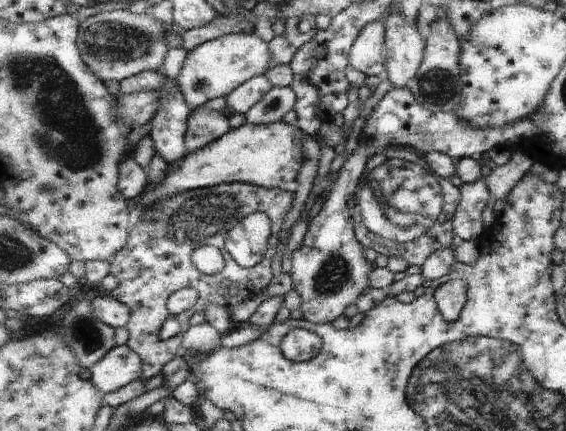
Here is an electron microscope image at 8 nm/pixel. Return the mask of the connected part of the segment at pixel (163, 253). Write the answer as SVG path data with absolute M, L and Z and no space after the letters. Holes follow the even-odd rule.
M224 183L186 191L150 211L139 209L139 215L133 220L129 244L110 261L111 275L119 281L119 286L111 291L109 297L132 309L132 319L126 325L130 331L130 341L127 345L144 361L141 379L148 381L160 375L166 365L180 355L182 339L190 330L190 319L195 313L203 312L212 303L223 306L231 313L234 306L268 289L268 285L272 283L272 257L276 255L278 233L286 215L292 209L294 194L251 183ZM252 213L264 213L270 219L271 237L260 264L244 268L238 266L226 249L226 235ZM206 245L218 247L224 253L227 265L216 275L202 273L194 265L192 254L196 249ZM187 287L198 292L197 302L189 310L179 315L172 315L166 307L166 300L172 293ZM168 319L178 321L181 332L173 338L162 341L158 333L164 321Z

